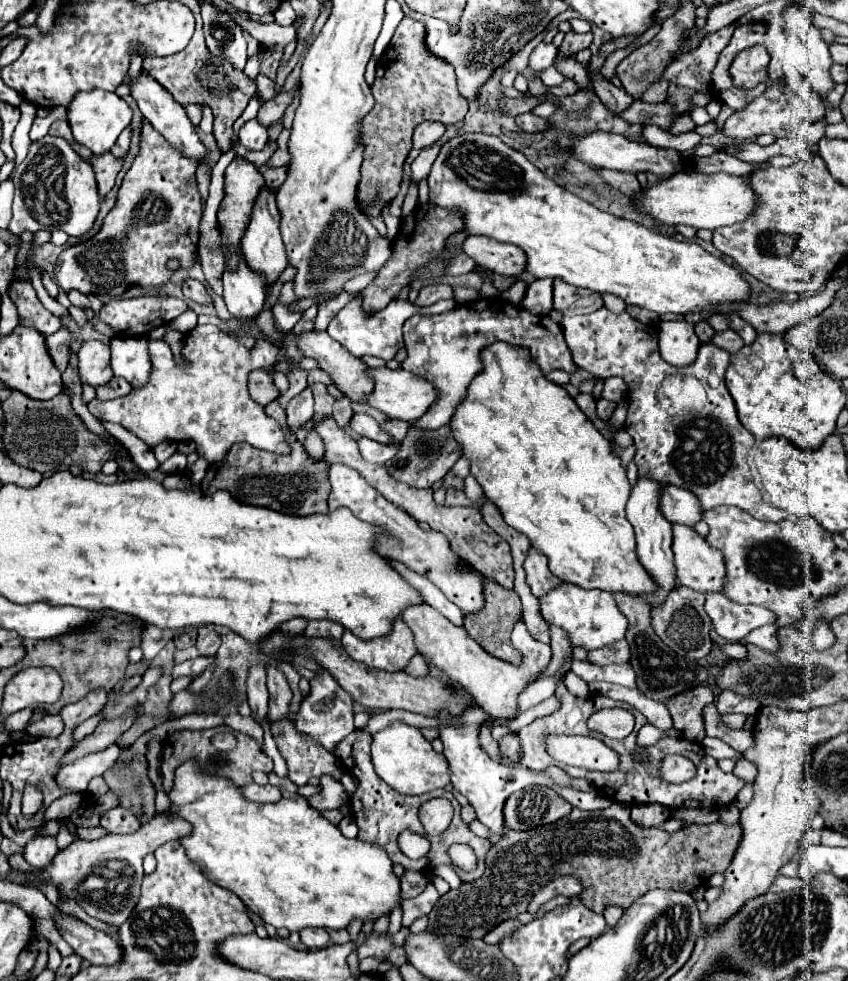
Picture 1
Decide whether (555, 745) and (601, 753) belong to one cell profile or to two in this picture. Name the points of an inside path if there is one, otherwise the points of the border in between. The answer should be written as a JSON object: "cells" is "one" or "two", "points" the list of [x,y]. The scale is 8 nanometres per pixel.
{"cells":"one","points":[[572,750]]}

